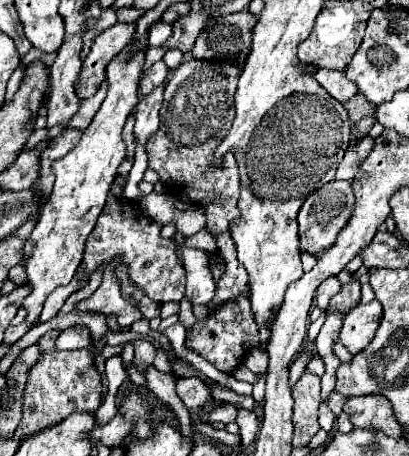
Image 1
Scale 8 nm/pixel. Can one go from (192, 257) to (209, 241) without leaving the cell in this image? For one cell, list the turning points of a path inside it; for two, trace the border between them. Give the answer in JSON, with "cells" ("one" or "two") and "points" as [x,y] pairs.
{"cells":"two","points":[[186,236],[185,243],[187,244],[187,246],[189,246],[190,248],[200,248],[203,250],[207,250],[212,259]]}

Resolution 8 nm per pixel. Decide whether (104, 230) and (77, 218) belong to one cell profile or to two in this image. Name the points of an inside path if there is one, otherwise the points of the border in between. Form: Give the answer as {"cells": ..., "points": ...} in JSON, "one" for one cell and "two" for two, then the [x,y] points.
{"cells":"two","points":[[51,294],[57,287],[68,285],[74,278],[76,271],[83,261],[86,241],[95,229],[97,219],[104,210],[108,193],[110,193]]}

